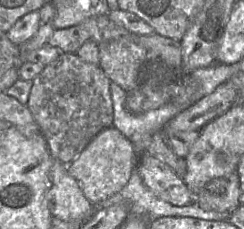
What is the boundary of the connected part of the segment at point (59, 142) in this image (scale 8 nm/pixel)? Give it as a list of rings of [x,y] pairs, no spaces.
[[[61,53],[32,80],[27,107],[52,156],[68,165],[99,132],[112,126],[110,79],[99,65],[81,60],[76,53]]]

